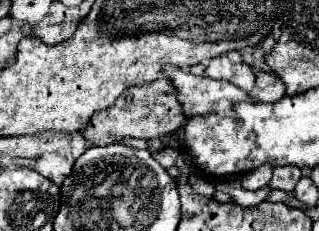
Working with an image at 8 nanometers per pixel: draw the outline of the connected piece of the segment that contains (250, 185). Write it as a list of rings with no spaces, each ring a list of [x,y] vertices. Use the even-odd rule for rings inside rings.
[[[264,165],[264,167],[256,167],[254,171],[250,171],[250,173],[246,173],[244,177],[242,177],[242,187],[244,189],[250,189],[250,191],[256,191],[256,189],[262,189],[262,187],[266,187],[268,185],[268,181],[272,179],[272,167],[270,165]]]

